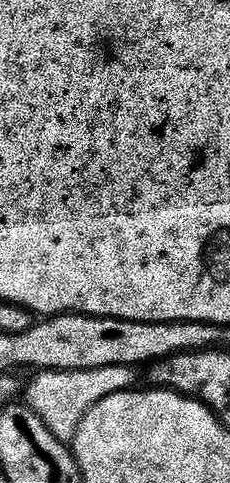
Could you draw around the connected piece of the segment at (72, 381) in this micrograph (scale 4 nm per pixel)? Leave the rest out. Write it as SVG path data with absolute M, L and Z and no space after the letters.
M114 365L113 367L101 367L100 369L48 369L34 374L35 379L31 386L28 389L26 386L25 397L27 393L28 399L31 400L28 401L29 407L53 431L55 438L64 443L71 443L74 442L87 412L97 403L101 403L101 399L105 399L114 393L126 393L136 388L135 373L136 370L129 365Z

